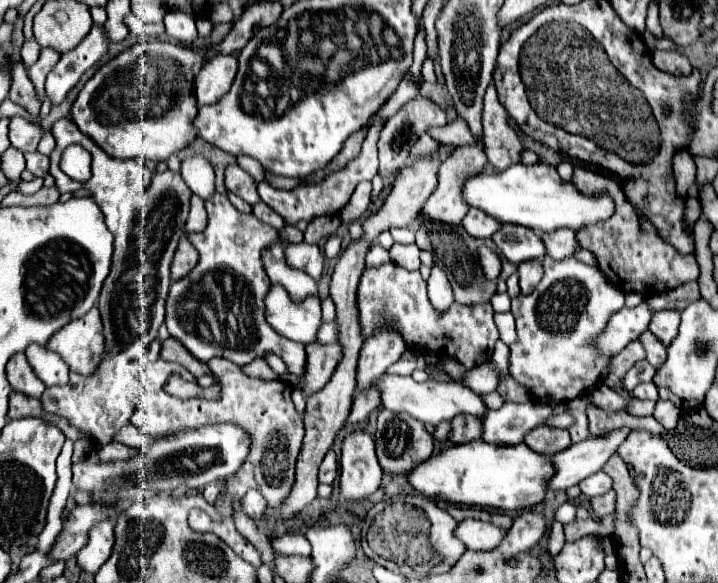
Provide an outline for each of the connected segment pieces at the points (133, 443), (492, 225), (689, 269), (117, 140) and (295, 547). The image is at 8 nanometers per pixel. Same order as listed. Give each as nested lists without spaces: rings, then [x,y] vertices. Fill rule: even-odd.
[[[127,424],[119,432],[115,432],[113,440],[123,442],[125,446],[131,446],[131,448],[143,448],[149,442],[153,442],[153,438],[149,438],[147,434],[141,434],[141,430],[137,430],[133,424]]]
[[[471,208],[463,218],[463,226],[473,238],[491,238],[501,228],[501,222],[479,208]]]
[[[577,164],[573,172],[573,184],[583,194],[597,194],[601,186],[609,186],[609,190],[613,190],[613,198],[617,198],[617,214],[609,218],[609,222],[589,226],[589,230],[581,230],[581,234],[577,234],[581,248],[587,248],[589,252],[595,254],[599,270],[617,288],[625,292],[639,292],[643,296],[651,296],[655,292],[671,290],[689,280],[699,278],[699,264],[693,254],[681,256],[677,254],[677,250],[673,250],[673,246],[665,246],[665,242],[661,242],[661,238],[657,238],[653,230],[641,230],[641,216],[633,210],[629,200],[621,202],[621,190],[617,190],[619,184],[615,180],[599,172],[593,172],[587,166]],[[643,288],[659,288],[659,290],[643,290]]]
[[[139,42],[105,66],[101,66],[95,76],[79,92],[71,116],[77,126],[89,134],[109,156],[113,158],[149,158],[153,162],[167,160],[171,154],[187,148],[197,138],[197,128],[193,120],[197,116],[197,98],[195,98],[195,78],[203,66],[203,50],[183,48],[181,44],[171,42]]]
[[[305,532],[297,534],[281,534],[275,538],[275,548],[279,554],[297,554],[297,556],[309,556],[311,554],[311,544],[305,536]]]

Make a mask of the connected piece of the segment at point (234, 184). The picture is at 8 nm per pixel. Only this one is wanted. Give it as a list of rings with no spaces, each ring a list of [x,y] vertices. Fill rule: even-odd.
[[[231,164],[225,168],[225,186],[227,186],[227,190],[235,192],[237,196],[241,196],[249,204],[259,202],[255,180],[237,164]]]

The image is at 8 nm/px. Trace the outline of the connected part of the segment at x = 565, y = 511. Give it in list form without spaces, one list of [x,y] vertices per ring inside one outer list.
[[[569,502],[561,504],[561,506],[557,508],[557,512],[555,512],[555,520],[559,520],[561,524],[573,522],[573,518],[575,518],[575,506],[573,506],[573,504],[569,504]]]

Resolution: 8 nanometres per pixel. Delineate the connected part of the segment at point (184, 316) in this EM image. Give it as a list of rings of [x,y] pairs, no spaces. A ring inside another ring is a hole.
[[[215,192],[205,200],[205,206],[209,214],[207,228],[197,234],[187,234],[189,242],[199,252],[199,262],[189,276],[171,284],[171,294],[167,296],[165,324],[169,334],[201,362],[221,356],[245,366],[257,356],[275,352],[285,360],[289,372],[303,376],[305,346],[279,336],[267,326],[263,314],[269,278],[261,264],[261,250],[279,242],[277,230],[259,222],[253,214],[235,210],[225,194]]]

